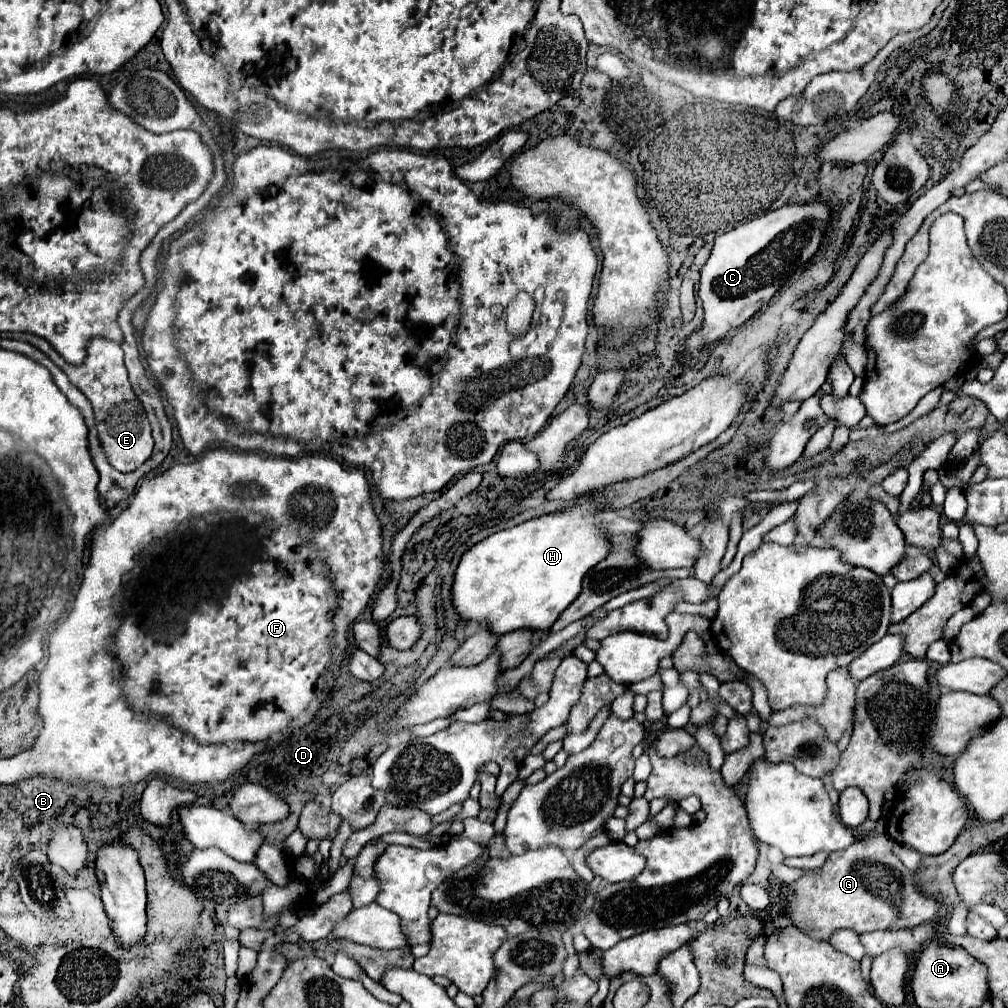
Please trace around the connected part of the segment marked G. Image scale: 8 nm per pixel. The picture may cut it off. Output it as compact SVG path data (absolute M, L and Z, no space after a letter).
M879 834L875 838L861 838L847 850L831 852L831 856L819 868L817 874L807 872L791 886L785 886L785 892L789 892L789 914L795 926L817 940L829 941L833 931L839 928L851 928L860 933L860 930L913 928L917 924L931 920L937 914L939 904L933 898L927 898L925 894L919 894L915 890L915 880L911 878L913 872L907 870L903 862L891 852L893 844L895 842L891 842L887 834Z

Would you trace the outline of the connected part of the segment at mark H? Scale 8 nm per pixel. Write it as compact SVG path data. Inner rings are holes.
M585 502L575 506L569 512L547 514L533 518L509 530L491 534L489 538L471 546L459 560L459 566L453 574L451 586L451 604L463 622L487 624L493 636L501 636L515 630L531 632L549 632L559 614L577 598L581 590L581 580L589 568L601 562L607 556L609 540L605 530L595 520L597 504Z

